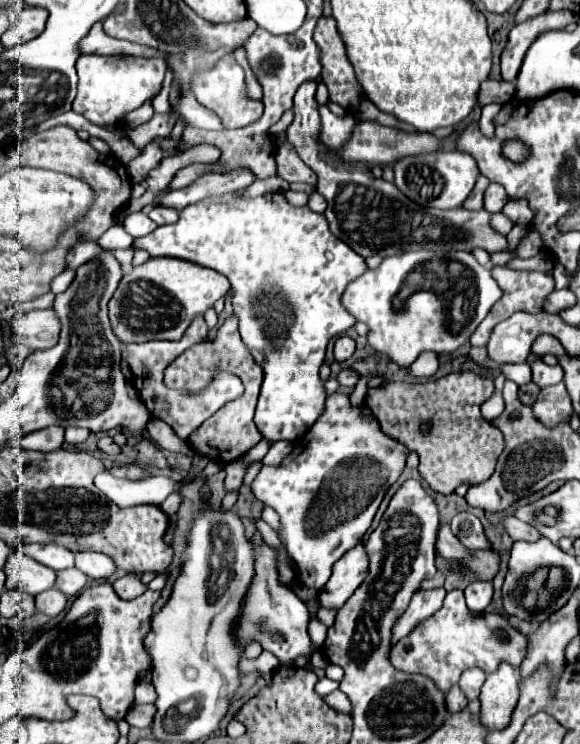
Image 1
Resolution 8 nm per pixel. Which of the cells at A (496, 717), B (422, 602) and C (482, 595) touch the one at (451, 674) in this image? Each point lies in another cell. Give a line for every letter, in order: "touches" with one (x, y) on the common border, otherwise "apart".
A: touches (506, 663)
B: touches (421, 622)
C: touches (467, 605)

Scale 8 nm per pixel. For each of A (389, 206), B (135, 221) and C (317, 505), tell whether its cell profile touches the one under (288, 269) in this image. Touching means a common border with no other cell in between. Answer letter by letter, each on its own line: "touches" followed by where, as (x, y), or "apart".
A: touches (340, 238)
B: touches (147, 234)
C: touches (314, 422)

